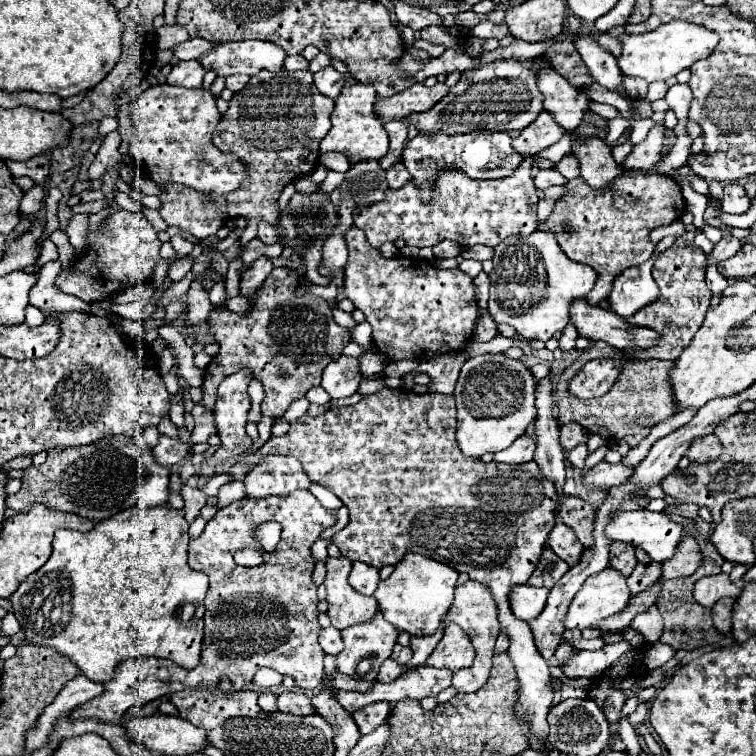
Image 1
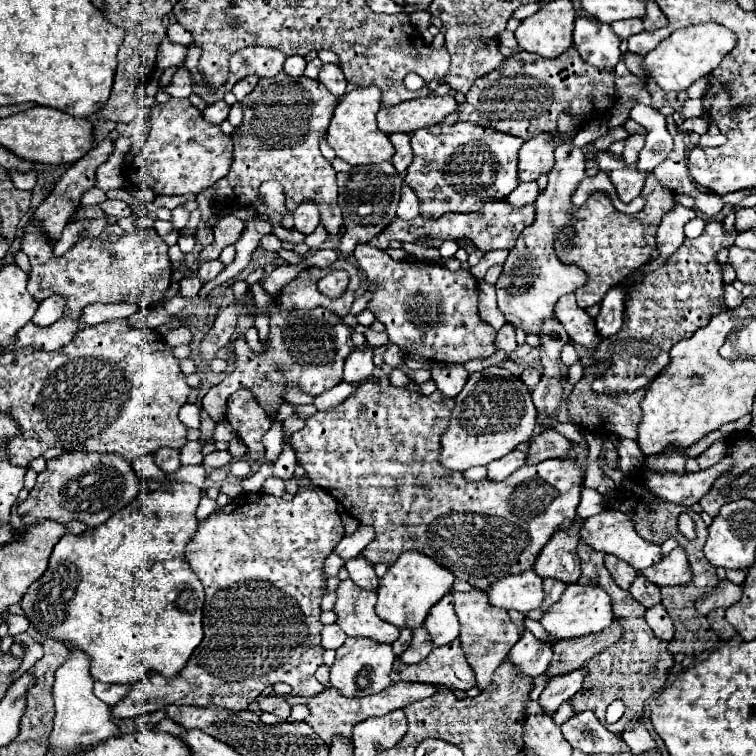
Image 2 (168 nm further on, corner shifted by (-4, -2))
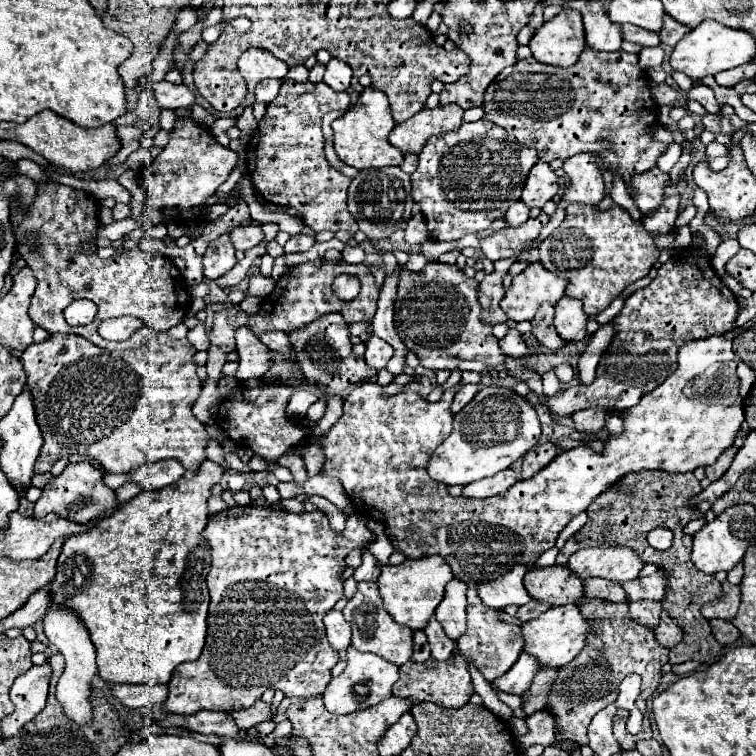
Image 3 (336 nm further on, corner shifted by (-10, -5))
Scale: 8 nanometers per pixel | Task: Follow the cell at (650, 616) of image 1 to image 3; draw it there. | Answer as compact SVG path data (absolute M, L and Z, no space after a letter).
M662 612L660 622L658 622L658 626L654 628L654 634L656 634L656 640L658 640L664 648L672 648L672 646L676 646L676 644L682 640L682 630L672 622L672 618L670 618L666 612Z

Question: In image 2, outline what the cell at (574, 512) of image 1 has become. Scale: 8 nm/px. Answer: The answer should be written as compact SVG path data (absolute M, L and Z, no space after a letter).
M578 545L578 557L580 557L580 585L600 585L602 589L608 589L608 595L612 597L612 613L614 619L620 621L622 625L622 639L620 643L614 643L612 647L600 651L596 657L592 657L586 665L582 665L582 669L588 669L588 677L584 677L584 685L582 689L570 699L570 705L574 707L574 715L582 713L582 711L594 711L596 717L604 723L604 715L606 715L606 707L616 701L622 699L626 705L626 713L622 715L622 719L616 725L608 725L608 729L612 733L622 733L634 727L634 723L640 719L642 709L644 709L644 701L648 697L654 697L668 681L668 675L674 667L674 659L672 653L668 653L668 643L662 639L656 639L652 629L646 625L644 621L644 611L646 607L638 605L638 601L632 601L632 597L616 587L616 583L612 581L610 573L604 567L604 553L596 553L592 547L588 545Z

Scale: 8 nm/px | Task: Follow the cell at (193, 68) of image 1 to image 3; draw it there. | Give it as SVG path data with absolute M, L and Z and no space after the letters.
M166 80L156 82L154 94L156 94L156 100L158 100L160 108L176 110L176 108L190 108L190 106L196 104L196 98L194 98L192 90L184 84L170 84Z

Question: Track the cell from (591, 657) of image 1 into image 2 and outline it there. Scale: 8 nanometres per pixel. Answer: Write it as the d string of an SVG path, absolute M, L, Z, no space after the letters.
M576 669L572 673L566 673L562 677L554 677L552 681L548 681L546 689L542 691L538 703L544 709L546 715L554 715L558 711L558 707L570 699L576 691L582 689L582 679L584 679L586 671Z

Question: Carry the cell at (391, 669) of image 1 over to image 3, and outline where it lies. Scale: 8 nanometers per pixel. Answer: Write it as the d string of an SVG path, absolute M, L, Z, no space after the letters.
M454 650L452 656L444 662L436 662L436 660L426 660L426 662L406 662L400 666L400 678L394 684L394 696L402 696L402 698L412 698L414 702L436 702L442 704L446 708L460 708L462 704L466 704L470 700L470 696L474 694L474 686L472 686L472 678L468 672L468 662L464 660L464 656Z

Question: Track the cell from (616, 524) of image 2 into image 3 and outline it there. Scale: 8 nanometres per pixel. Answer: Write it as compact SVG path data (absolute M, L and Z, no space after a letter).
M600 544L574 552L568 560L568 566L582 580L602 576L608 580L626 582L640 574L644 562L636 550L624 544Z

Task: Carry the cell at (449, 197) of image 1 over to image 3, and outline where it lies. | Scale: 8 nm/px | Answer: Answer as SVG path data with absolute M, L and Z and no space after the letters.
M544 212L538 218L530 218L522 226L516 226L516 228L506 222L502 230L496 230L488 236L478 236L480 248L484 256L492 262L510 258L510 256L518 256L524 250L524 246L540 234L546 222L548 222L548 216Z

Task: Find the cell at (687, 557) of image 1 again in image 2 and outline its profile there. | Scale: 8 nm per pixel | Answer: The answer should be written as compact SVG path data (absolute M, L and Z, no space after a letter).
M676 547L672 549L662 561L658 561L656 565L638 571L638 575L644 575L648 581L652 581L658 587L664 585L684 585L692 579L690 573L690 565L686 561L684 549Z

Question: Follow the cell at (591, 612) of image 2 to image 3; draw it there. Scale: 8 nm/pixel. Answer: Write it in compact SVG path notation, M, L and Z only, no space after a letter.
M562 604L562 606L552 606L546 610L542 616L526 622L522 626L524 634L524 650L530 652L532 656L538 658L540 666L564 666L572 658L578 656L578 652L586 644L588 632L592 632L594 620L586 620L578 608L578 604Z

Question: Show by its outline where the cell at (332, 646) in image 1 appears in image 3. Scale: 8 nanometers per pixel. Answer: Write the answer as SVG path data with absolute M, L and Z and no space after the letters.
M332 610L330 614L324 616L324 626L326 626L326 636L328 642L334 650L346 650L350 646L350 626L346 624L342 612Z

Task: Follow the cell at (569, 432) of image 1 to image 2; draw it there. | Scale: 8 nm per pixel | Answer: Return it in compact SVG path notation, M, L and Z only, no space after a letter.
M556 429L542 431L542 433L538 433L536 437L530 439L530 449L526 453L526 457L528 457L526 465L540 463L540 461L546 461L546 459L566 457L570 447L572 447L572 443L566 437L562 437Z

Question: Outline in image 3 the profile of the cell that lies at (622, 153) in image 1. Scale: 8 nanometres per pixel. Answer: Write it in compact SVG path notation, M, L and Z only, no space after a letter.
M584 48L578 62L570 68L554 68L540 64L536 58L518 60L516 64L504 68L484 94L484 118L502 126L508 136L516 138L520 144L538 150L542 160L552 162L554 158L566 160L568 156L580 152L602 154L604 168L618 168L626 182L632 174L646 172L656 166L658 154L666 144L656 142L650 136L650 126L658 120L658 106L654 104L644 70L638 66L638 56L624 50L618 52L596 52Z

